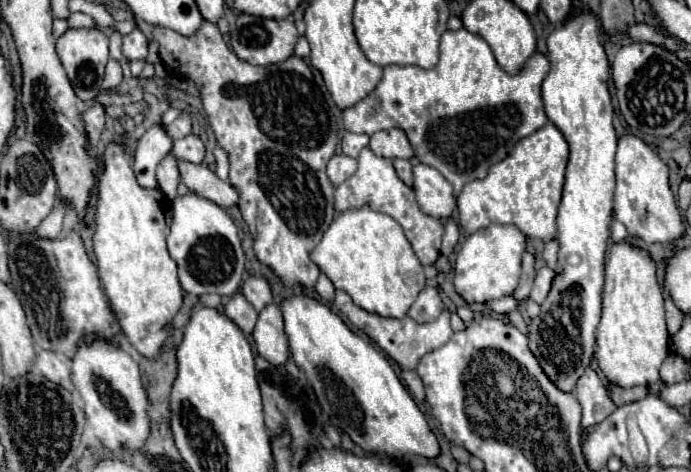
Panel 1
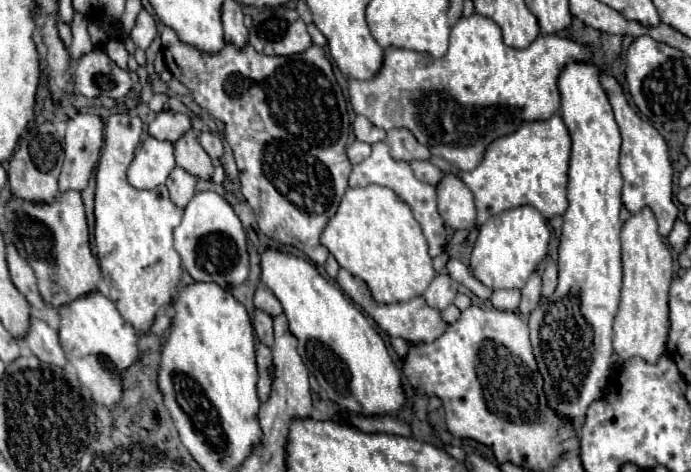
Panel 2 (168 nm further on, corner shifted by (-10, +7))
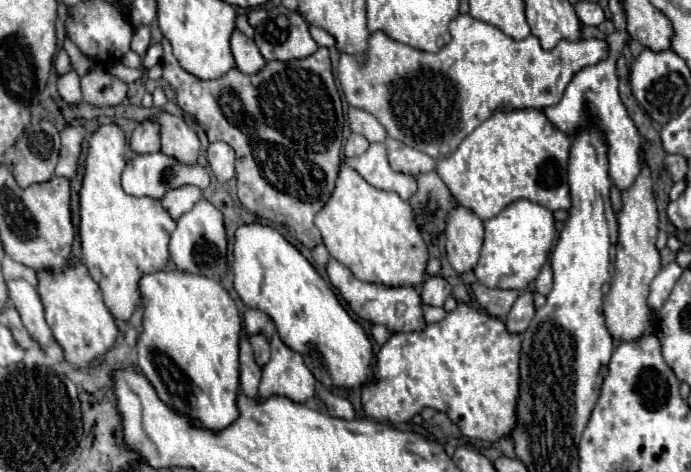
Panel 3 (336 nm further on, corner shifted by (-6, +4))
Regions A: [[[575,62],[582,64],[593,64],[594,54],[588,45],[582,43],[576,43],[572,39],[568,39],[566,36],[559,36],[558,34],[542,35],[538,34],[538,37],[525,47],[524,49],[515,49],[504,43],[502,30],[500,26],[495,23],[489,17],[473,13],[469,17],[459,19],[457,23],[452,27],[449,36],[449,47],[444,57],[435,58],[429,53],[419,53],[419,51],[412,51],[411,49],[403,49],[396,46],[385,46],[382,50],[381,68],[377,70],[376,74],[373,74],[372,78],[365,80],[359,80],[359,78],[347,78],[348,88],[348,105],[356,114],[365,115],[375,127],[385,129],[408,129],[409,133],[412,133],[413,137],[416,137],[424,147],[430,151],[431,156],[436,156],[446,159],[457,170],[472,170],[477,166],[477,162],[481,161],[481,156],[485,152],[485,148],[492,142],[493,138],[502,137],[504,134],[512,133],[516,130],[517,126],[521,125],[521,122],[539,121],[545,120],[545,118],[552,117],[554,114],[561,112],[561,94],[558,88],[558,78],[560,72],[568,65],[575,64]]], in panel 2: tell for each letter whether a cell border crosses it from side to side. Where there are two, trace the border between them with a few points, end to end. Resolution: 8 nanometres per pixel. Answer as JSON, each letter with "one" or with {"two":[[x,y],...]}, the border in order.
{"A":"one"}

